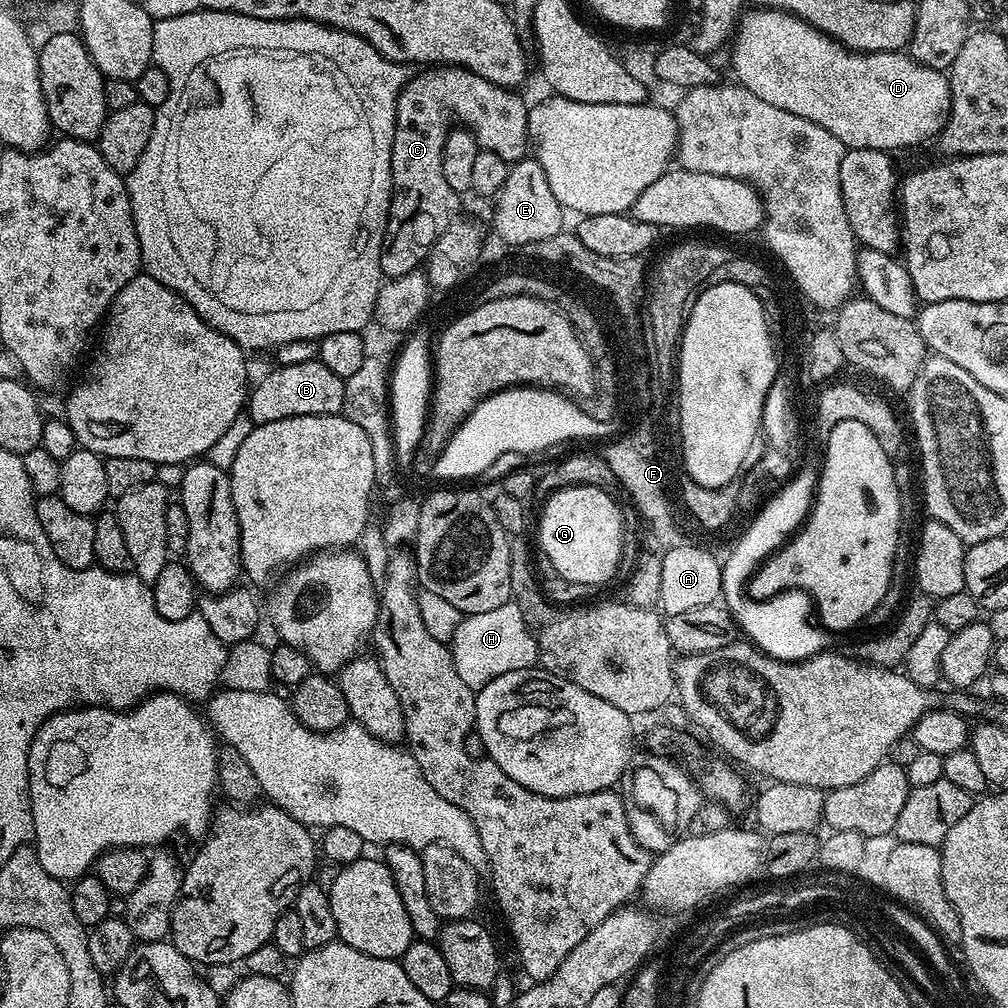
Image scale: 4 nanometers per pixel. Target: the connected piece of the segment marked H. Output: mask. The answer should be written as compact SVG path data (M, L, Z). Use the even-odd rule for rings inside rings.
M508 601L495 610L488 610L483 614L464 616L455 631L454 638L450 641L452 657L455 660L455 669L465 682L474 690L479 690L488 685L496 677L500 677L510 670L520 670L533 667L539 659L539 643L535 633L528 627L522 618L522 612L513 601Z

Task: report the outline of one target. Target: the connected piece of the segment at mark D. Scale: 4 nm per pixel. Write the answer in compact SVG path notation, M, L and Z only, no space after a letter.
M755 10L756 12L745 11L738 21L738 31L731 41L732 46L732 68L736 71L735 79L739 87L750 90L750 94L758 94L762 102L770 102L770 106L778 106L778 110L790 110L790 114L798 114L798 118L806 118L826 130L834 138L844 143L845 149L849 148L872 148L876 144L885 144L889 150L895 148L912 148L923 140L939 137L940 131L952 113L952 95L948 85L947 75L939 68L931 68L913 60L907 51L899 52L854 52L851 48L845 48L836 40L832 40L824 32L819 32L814 26L810 26L802 18L791 16L783 10Z

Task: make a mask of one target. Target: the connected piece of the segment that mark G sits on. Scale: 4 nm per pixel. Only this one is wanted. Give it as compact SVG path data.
M581 484L579 486L573 486L571 488L562 488L552 493L543 501L544 513L540 516L540 548L544 551L546 559L552 563L551 571L555 575L562 578L570 579L571 582L588 583L591 586L597 586L597 584L604 584L612 575L617 575L620 567L620 551L622 550L622 542L624 541L624 523L620 517L622 511L621 505L616 505L617 501L613 497L606 495L602 490L593 488L590 484Z

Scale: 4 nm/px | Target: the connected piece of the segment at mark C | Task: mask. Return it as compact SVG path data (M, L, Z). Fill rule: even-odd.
M432 66L421 72L424 72L421 76L413 80L411 77L398 94L392 147L392 201L388 211L388 225L384 231L384 245L380 251L380 271L388 278L417 271L427 261L434 242L438 242L446 226L450 226L455 216L461 215L462 208L456 205L457 197L442 172L443 148L452 119L456 119L456 122L471 132L483 151L498 154L498 158L515 162L525 159L530 152L529 105L524 104L519 91L488 82L469 68L459 66Z

